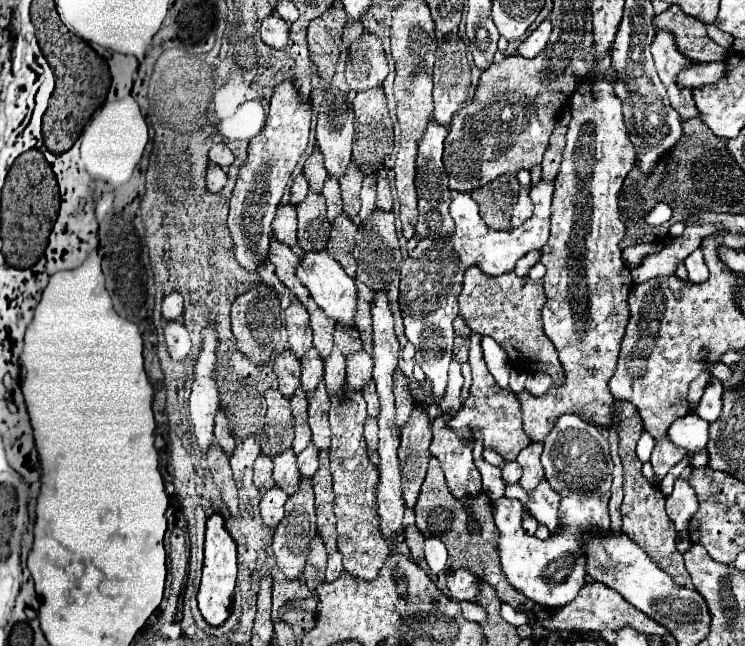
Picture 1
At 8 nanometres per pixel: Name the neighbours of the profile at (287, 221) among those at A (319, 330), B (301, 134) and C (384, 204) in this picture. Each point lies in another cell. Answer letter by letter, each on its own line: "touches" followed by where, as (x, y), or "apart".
A: apart
B: touches (272, 221)
C: apart

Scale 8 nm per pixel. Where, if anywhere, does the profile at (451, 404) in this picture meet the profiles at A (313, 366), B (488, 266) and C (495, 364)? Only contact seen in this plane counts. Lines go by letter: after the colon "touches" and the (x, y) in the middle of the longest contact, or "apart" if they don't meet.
A: apart
B: touches (446, 382)
C: apart

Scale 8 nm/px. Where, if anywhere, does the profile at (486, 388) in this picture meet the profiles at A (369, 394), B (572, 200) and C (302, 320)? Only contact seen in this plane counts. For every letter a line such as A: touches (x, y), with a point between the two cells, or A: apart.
A: apart
B: touches (522, 418)
C: apart

